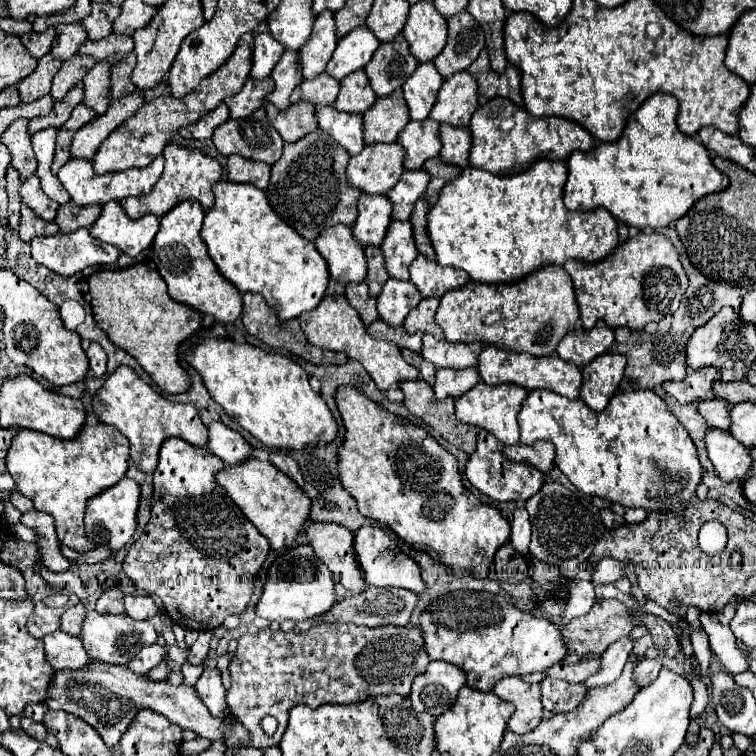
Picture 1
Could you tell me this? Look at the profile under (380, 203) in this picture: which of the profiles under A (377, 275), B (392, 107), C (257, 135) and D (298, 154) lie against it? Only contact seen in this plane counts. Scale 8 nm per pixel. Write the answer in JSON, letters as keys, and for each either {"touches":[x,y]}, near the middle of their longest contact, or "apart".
{"A":{"touches":[372,244]},"B":"apart","C":"apart","D":{"touches":[357,209]}}

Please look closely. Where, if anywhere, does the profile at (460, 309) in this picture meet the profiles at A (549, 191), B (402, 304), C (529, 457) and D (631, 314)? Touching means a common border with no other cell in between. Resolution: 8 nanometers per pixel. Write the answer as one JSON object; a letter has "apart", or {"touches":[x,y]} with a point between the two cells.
{"A":{"touches":[518,279]},"B":"apart","C":"apart","D":{"touches":[574,293]}}

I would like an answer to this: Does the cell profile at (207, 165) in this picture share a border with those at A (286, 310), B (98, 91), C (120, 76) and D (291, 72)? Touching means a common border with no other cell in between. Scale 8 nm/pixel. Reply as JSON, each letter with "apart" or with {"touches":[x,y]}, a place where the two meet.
{"A":{"touches":[213,193]},"B":"apart","C":"apart","D":"apart"}

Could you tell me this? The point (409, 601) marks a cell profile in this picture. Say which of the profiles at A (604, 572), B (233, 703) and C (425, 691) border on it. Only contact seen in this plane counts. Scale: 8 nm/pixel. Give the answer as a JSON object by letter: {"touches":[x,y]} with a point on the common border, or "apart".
{"A":"apart","B":{"touches":[362,624]},"C":"apart"}

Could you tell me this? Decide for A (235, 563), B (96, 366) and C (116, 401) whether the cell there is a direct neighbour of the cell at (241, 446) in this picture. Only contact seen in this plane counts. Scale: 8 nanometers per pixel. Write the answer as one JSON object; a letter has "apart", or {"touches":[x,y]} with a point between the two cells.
{"A":{"touches":[216,455]},"B":"apart","C":{"touches":[208,437]}}

